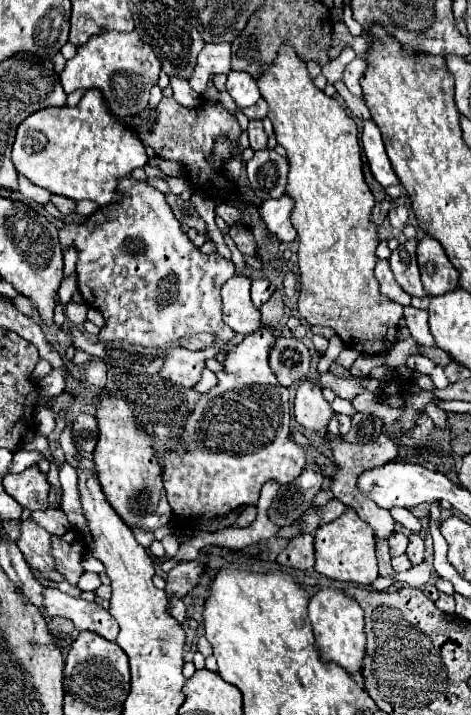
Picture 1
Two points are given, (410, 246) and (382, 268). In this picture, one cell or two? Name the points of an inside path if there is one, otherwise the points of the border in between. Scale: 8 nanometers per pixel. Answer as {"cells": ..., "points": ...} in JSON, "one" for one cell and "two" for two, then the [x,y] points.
{"cells":"two","points":[[388,260],[398,285],[408,295],[411,295],[411,298]]}

